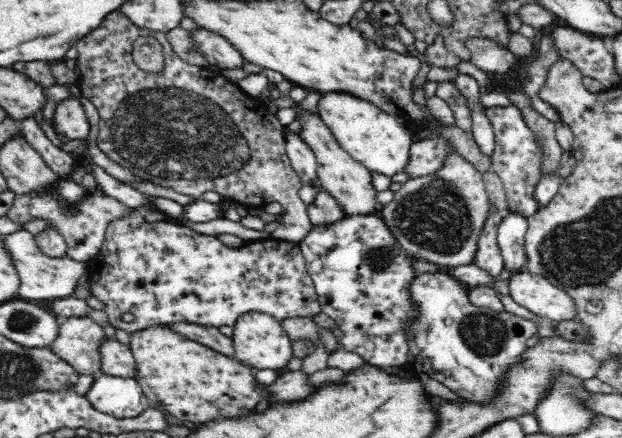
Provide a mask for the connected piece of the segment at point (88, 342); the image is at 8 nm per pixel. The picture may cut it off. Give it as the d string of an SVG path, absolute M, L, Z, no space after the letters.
M62 317L58 321L55 340L48 348L73 366L76 375L99 375L98 346L105 337L99 323L89 317Z

